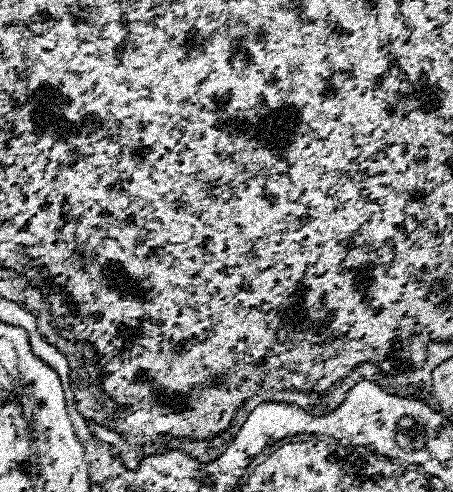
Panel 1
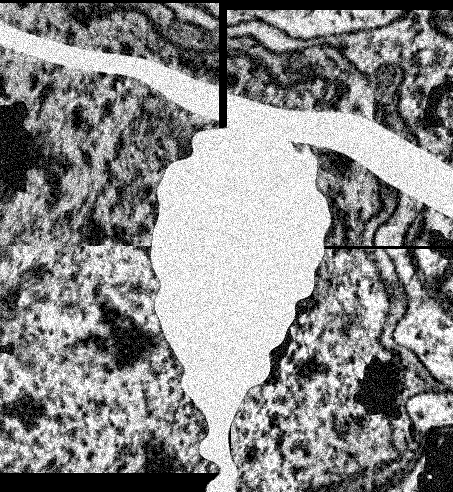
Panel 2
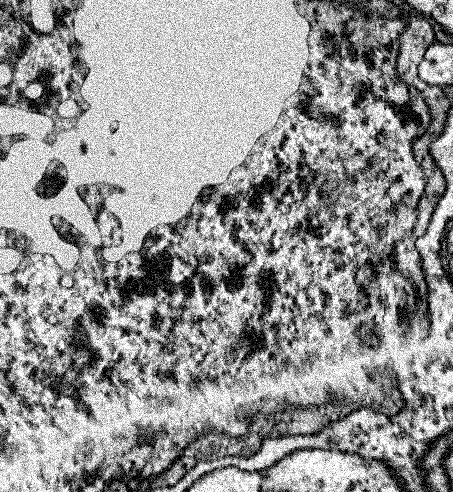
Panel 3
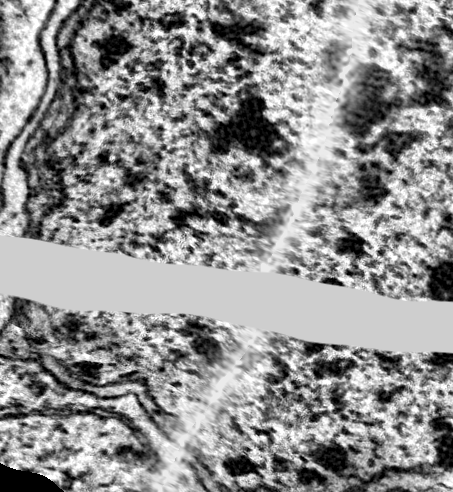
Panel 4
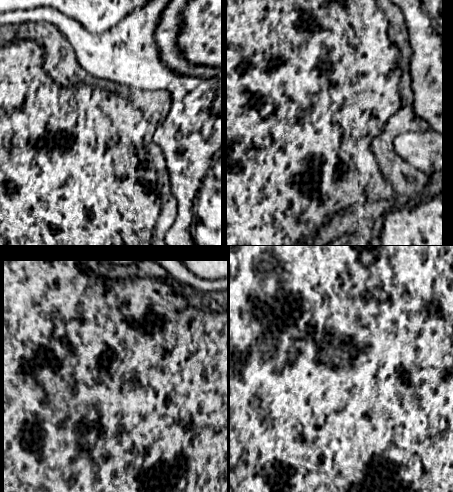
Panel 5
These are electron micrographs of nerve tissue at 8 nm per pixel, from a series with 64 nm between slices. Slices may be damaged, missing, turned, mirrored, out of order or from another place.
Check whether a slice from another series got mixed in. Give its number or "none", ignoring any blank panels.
none

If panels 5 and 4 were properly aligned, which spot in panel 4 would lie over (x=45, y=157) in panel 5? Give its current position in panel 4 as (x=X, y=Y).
(x=126, y=211)

